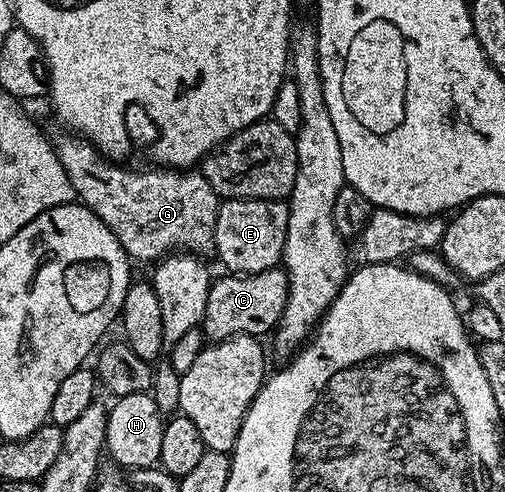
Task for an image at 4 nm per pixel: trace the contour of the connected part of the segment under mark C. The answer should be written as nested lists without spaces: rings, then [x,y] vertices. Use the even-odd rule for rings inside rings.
[[[281,267],[269,268],[260,274],[222,274],[211,283],[208,290],[208,306],[204,306],[204,318],[200,325],[205,339],[210,342],[227,340],[233,336],[265,337],[278,327],[278,319],[284,314],[288,302],[288,278]]]

